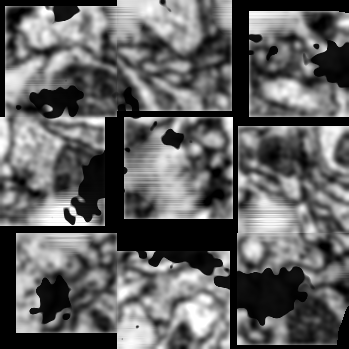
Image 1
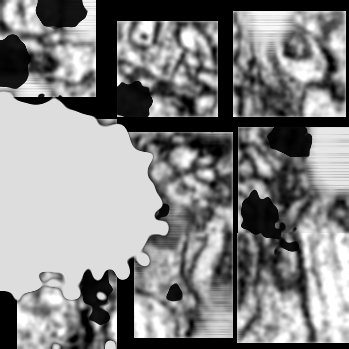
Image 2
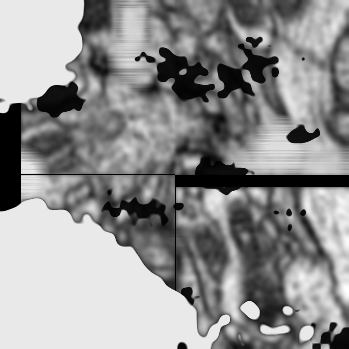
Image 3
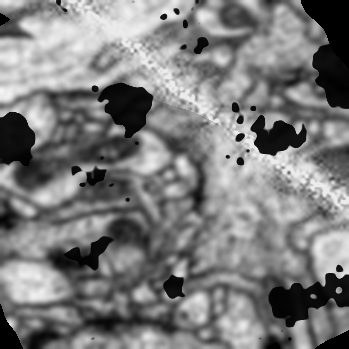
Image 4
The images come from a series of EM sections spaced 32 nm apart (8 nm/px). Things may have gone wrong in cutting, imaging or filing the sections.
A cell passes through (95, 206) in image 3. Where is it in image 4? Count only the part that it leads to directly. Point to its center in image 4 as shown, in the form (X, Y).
(194, 312)

